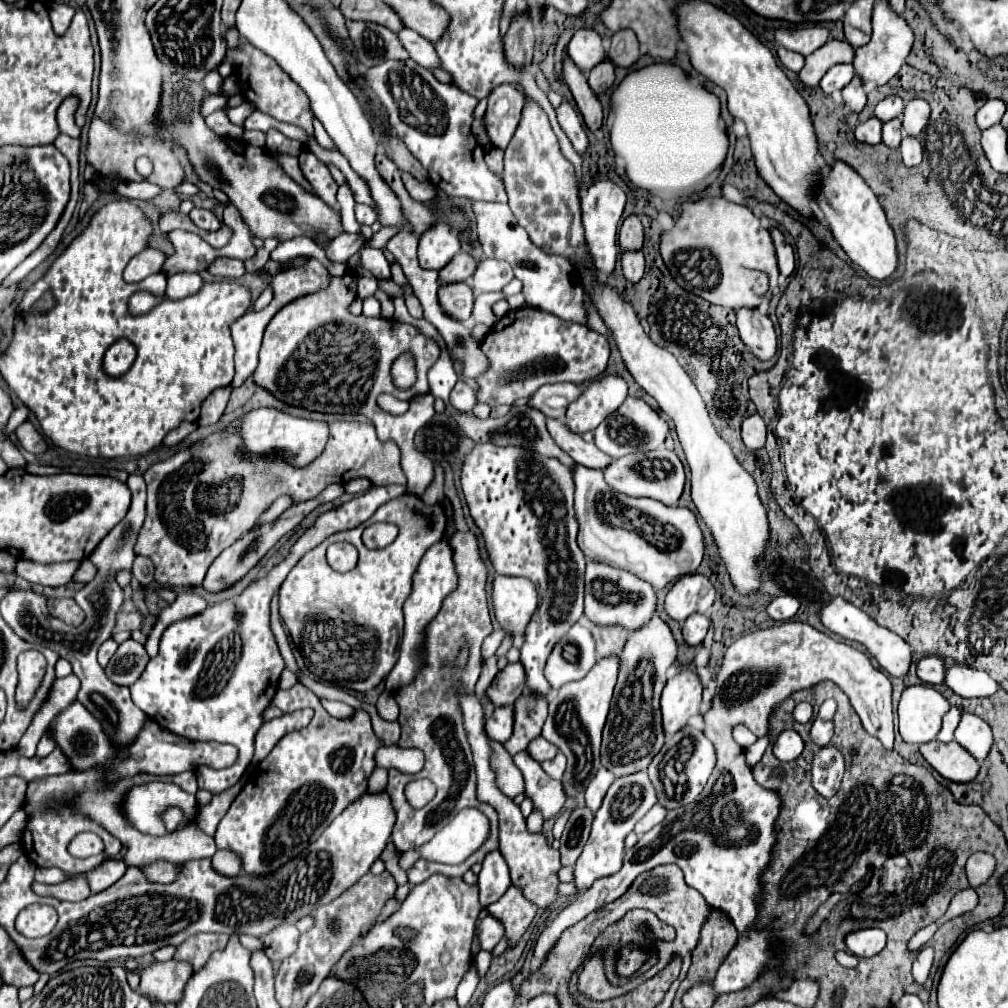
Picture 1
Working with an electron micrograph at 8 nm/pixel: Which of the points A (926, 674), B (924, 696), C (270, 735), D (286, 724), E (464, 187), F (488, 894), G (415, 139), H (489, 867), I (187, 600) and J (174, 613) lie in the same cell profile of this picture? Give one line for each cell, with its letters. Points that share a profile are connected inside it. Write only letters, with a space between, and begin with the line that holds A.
A
B
C D
E G
F H
I J

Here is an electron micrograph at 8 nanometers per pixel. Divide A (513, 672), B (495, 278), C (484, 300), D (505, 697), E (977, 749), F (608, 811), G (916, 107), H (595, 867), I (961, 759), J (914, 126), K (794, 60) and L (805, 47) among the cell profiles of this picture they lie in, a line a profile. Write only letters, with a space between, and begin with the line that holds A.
A D
B
C
E
F H
G J
I
K
L

